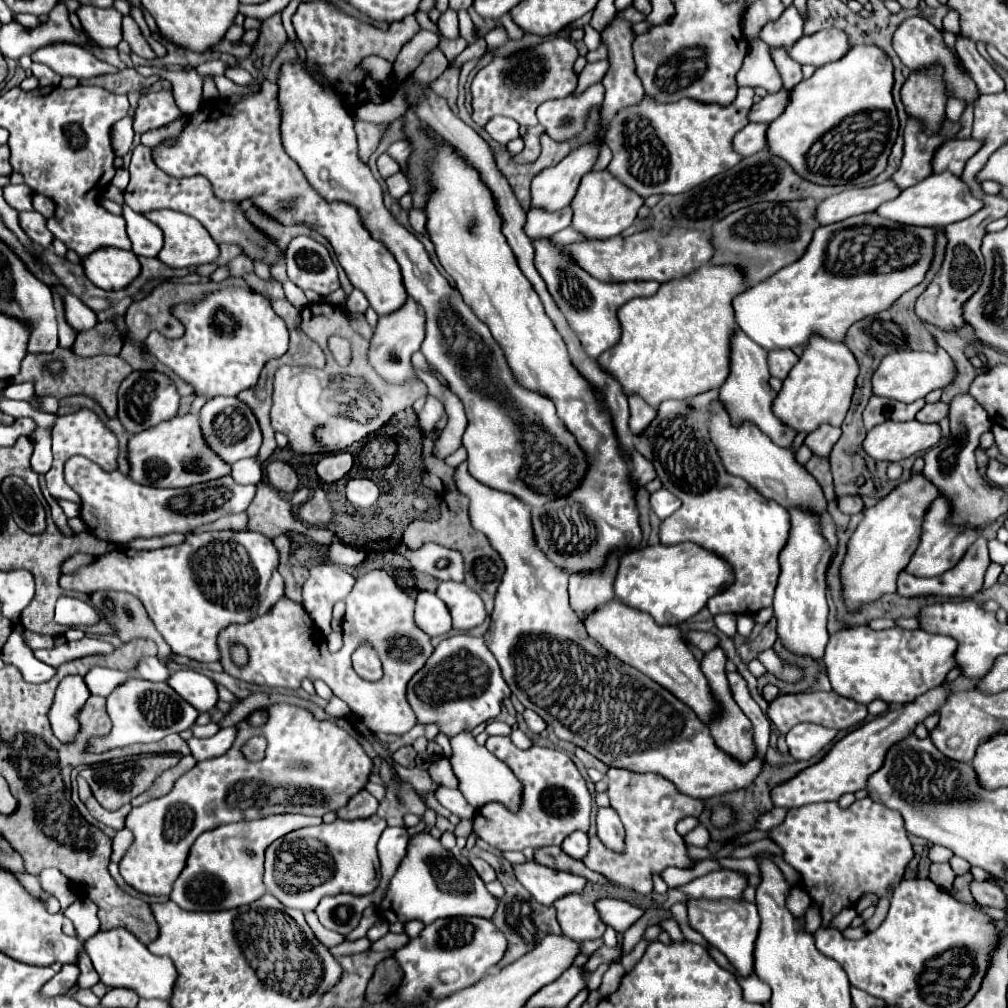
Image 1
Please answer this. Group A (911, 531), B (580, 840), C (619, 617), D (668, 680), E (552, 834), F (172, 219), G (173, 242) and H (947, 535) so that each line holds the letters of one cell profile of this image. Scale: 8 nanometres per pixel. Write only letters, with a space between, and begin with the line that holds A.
A
B
C D
E
F G
H

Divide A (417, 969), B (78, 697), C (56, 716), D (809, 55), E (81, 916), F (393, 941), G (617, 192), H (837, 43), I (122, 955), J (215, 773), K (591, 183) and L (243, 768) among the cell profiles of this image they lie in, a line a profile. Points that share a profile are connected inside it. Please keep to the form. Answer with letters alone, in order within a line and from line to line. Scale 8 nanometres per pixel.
A
B C
D H
E
F
G K
I
J L

